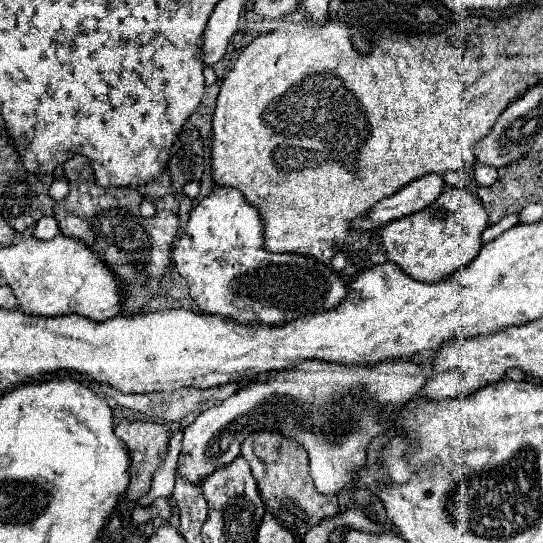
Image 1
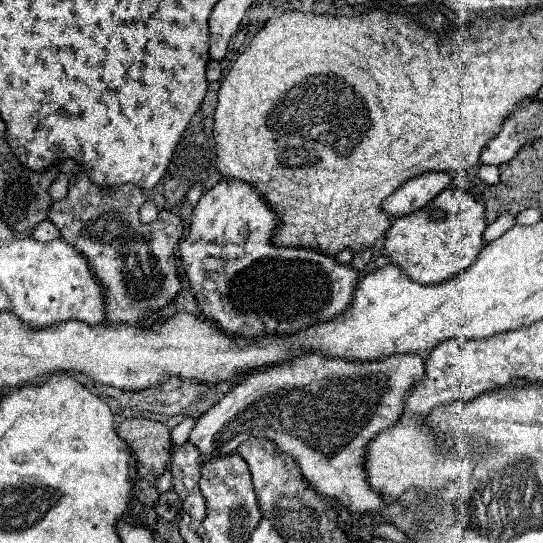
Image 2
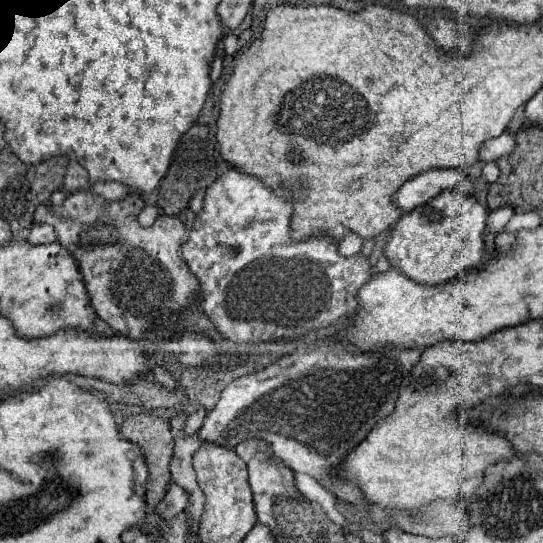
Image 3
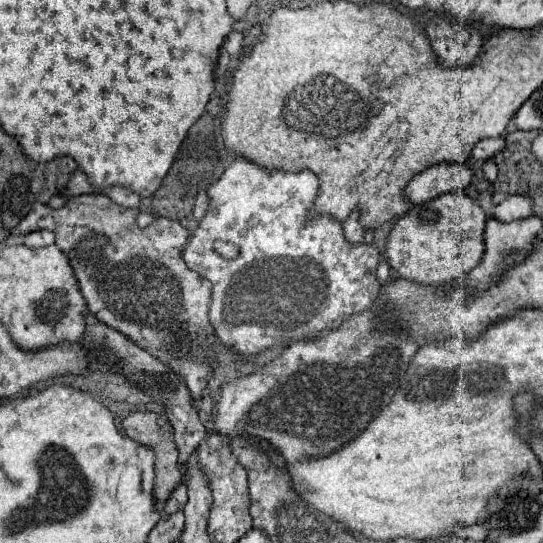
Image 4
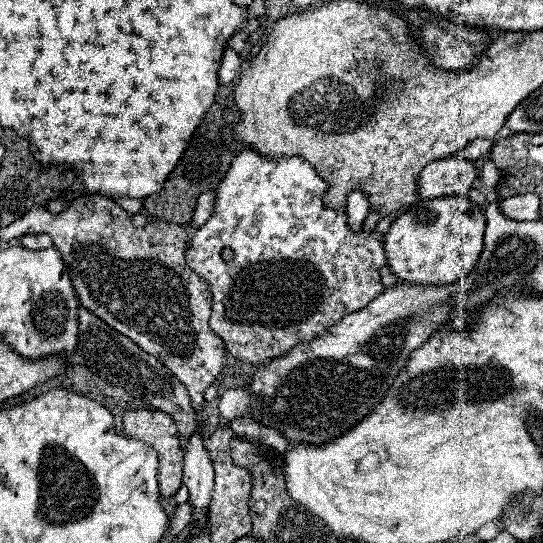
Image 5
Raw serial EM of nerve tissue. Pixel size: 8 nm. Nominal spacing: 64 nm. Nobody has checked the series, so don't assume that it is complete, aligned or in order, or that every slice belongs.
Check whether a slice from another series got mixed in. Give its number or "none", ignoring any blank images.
none

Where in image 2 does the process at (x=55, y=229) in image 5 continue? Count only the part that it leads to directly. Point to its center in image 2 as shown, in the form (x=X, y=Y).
(x=136, y=262)

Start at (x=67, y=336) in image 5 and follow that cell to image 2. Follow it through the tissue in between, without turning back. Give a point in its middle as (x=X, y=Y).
(x=51, y=283)

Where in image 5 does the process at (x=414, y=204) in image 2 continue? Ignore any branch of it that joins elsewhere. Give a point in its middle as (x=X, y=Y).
(x=452, y=176)

